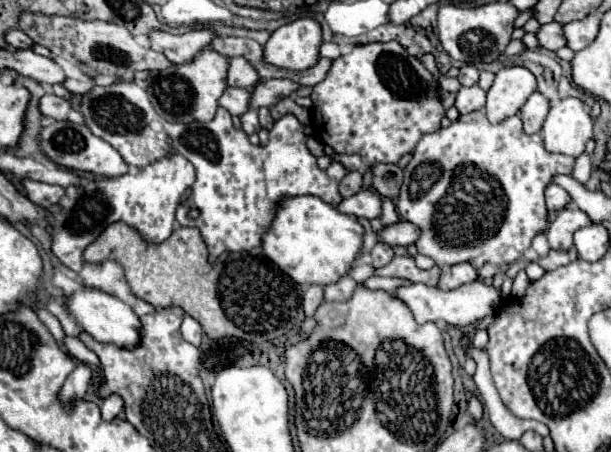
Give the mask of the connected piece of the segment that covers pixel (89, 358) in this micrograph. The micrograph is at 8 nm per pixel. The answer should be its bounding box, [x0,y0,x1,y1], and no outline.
[65,338,101,368]

